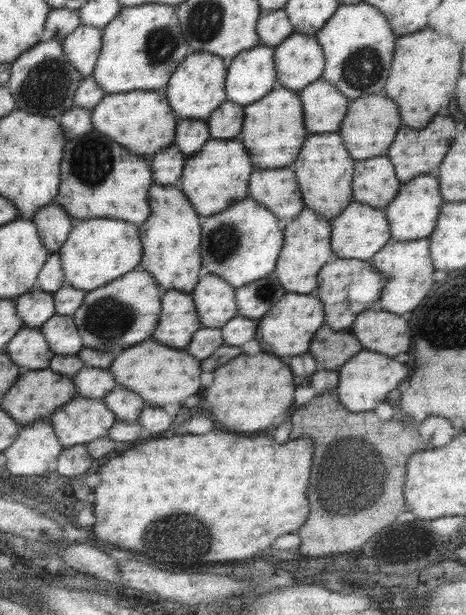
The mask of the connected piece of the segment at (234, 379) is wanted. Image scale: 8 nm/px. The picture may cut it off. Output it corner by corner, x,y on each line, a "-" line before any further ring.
272,354
238,356
214,372
214,384
206,390
206,400
214,418
228,432
256,432
264,430
278,420
282,422
294,402
294,382
290,368

